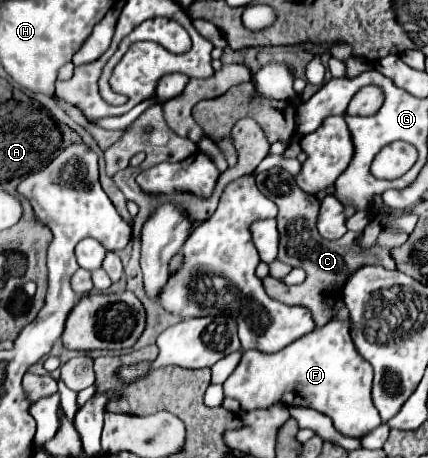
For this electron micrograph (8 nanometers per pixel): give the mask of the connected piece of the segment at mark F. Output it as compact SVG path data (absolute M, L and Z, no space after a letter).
M330 320L328 324L304 334L300 340L294 340L286 348L274 354L260 354L256 350L246 350L238 368L224 382L224 396L240 402L244 410L268 408L274 402L284 402L286 406L308 406L332 418L334 426L350 438L360 438L372 428L380 426L380 414L370 398L372 388L372 366L356 352L350 338L350 322L348 320Z

